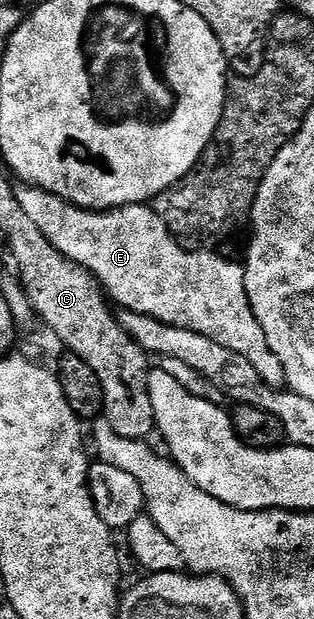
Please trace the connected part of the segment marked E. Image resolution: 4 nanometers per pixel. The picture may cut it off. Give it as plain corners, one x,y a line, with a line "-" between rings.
21,185
16,188
16,193
19,205
23,205
27,217
35,221
35,229
39,229
39,233
43,233
43,237
47,237
47,241
51,241
51,245
55,245
55,249
59,249
63,257
87,268
102,288
114,300
117,298
121,302
120,306
124,310
138,311
145,316
155,317
164,324
211,337
211,341
224,345
226,349
243,353
243,357
247,357
247,361
255,365
259,377
263,377
267,385
278,389
286,386
283,365
279,365
279,357
271,353
267,337
263,334
263,325
259,325
251,309
251,301
245,288
245,269
240,262
228,263
215,251
185,250
167,229
165,222
153,212
152,206
146,204
119,207
116,211
102,213
84,211
55,193
47,193
38,187

